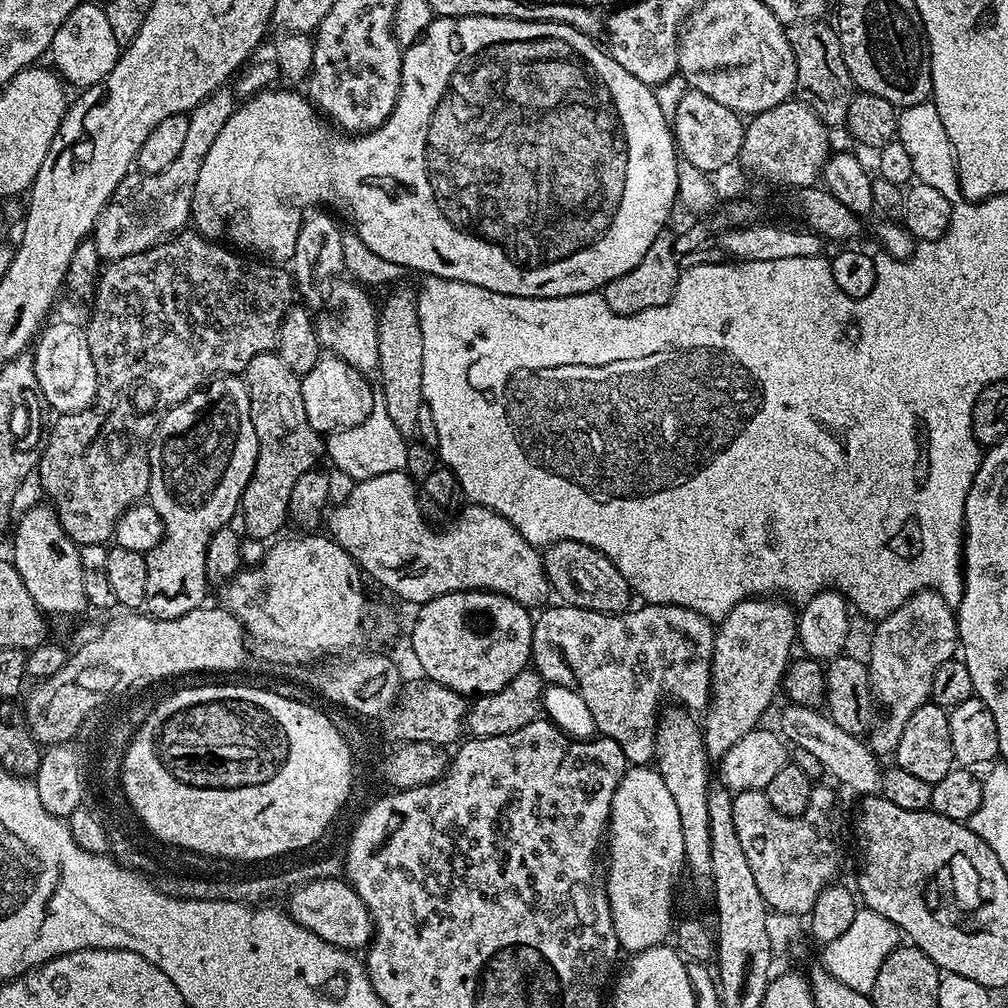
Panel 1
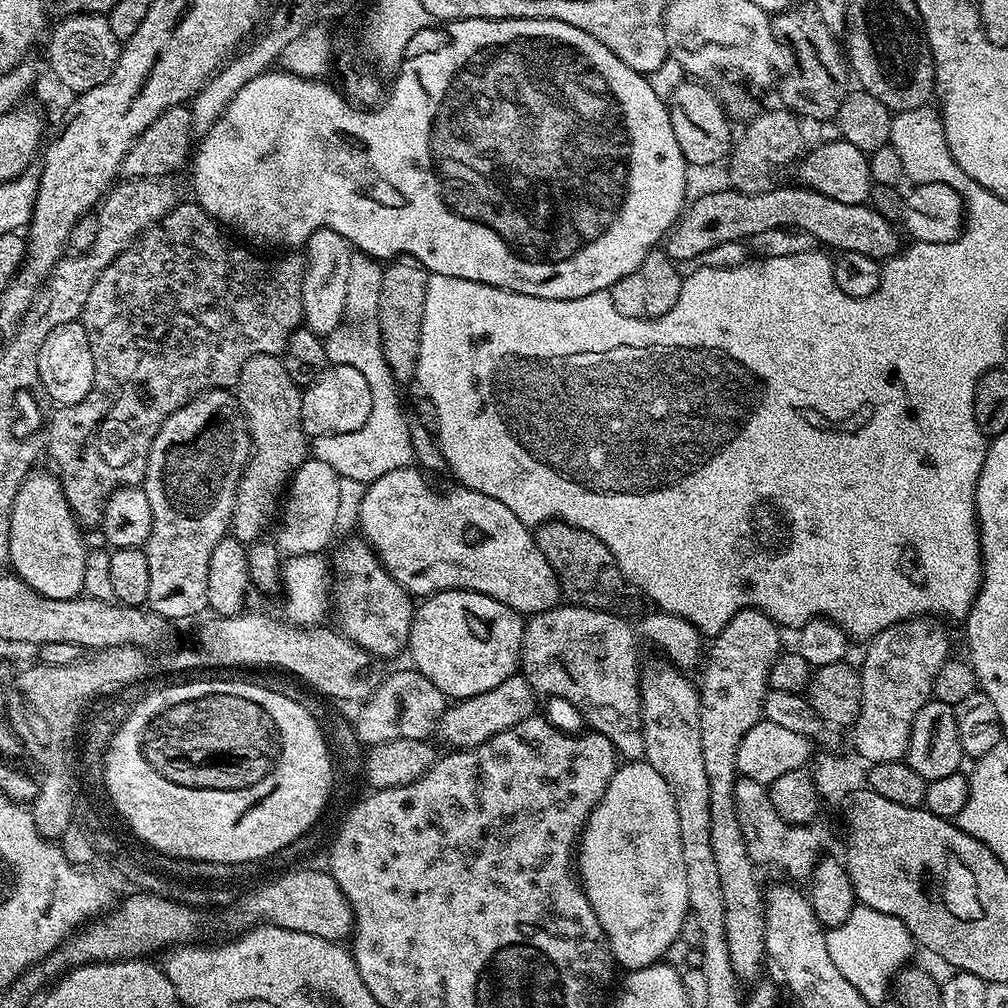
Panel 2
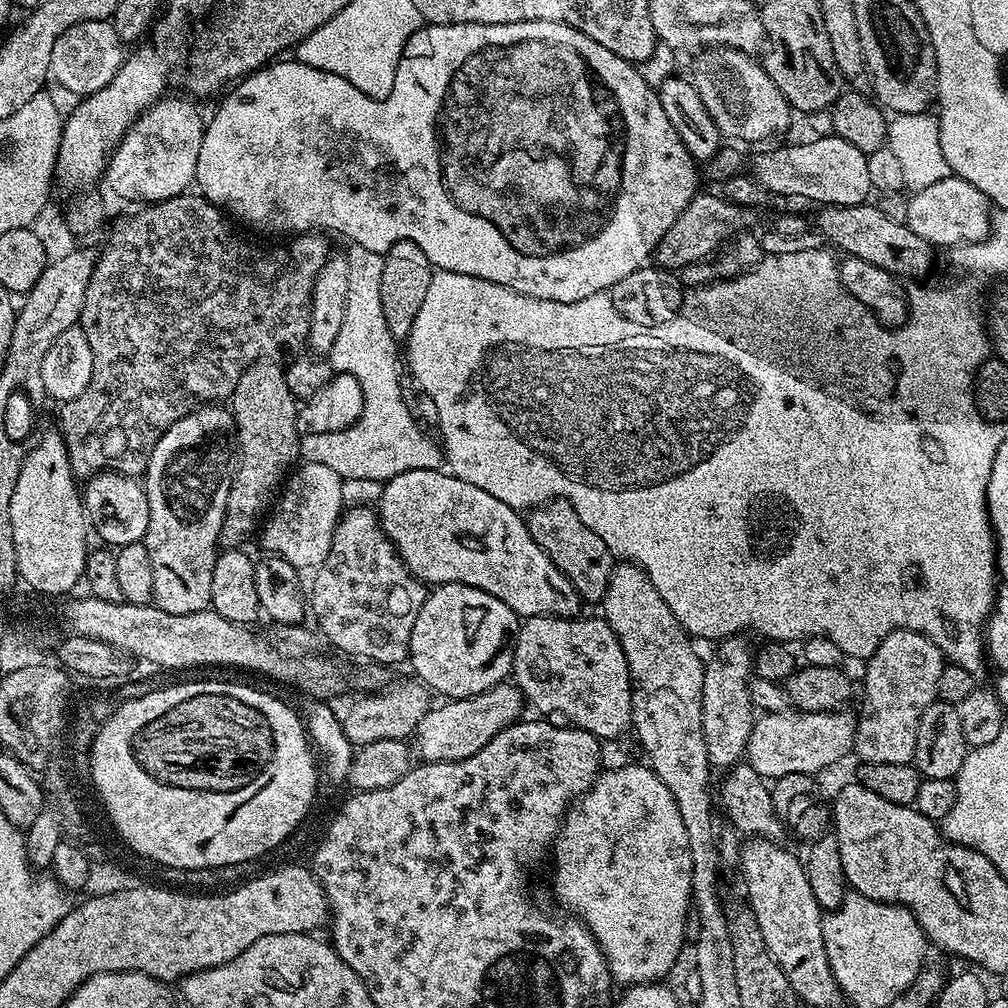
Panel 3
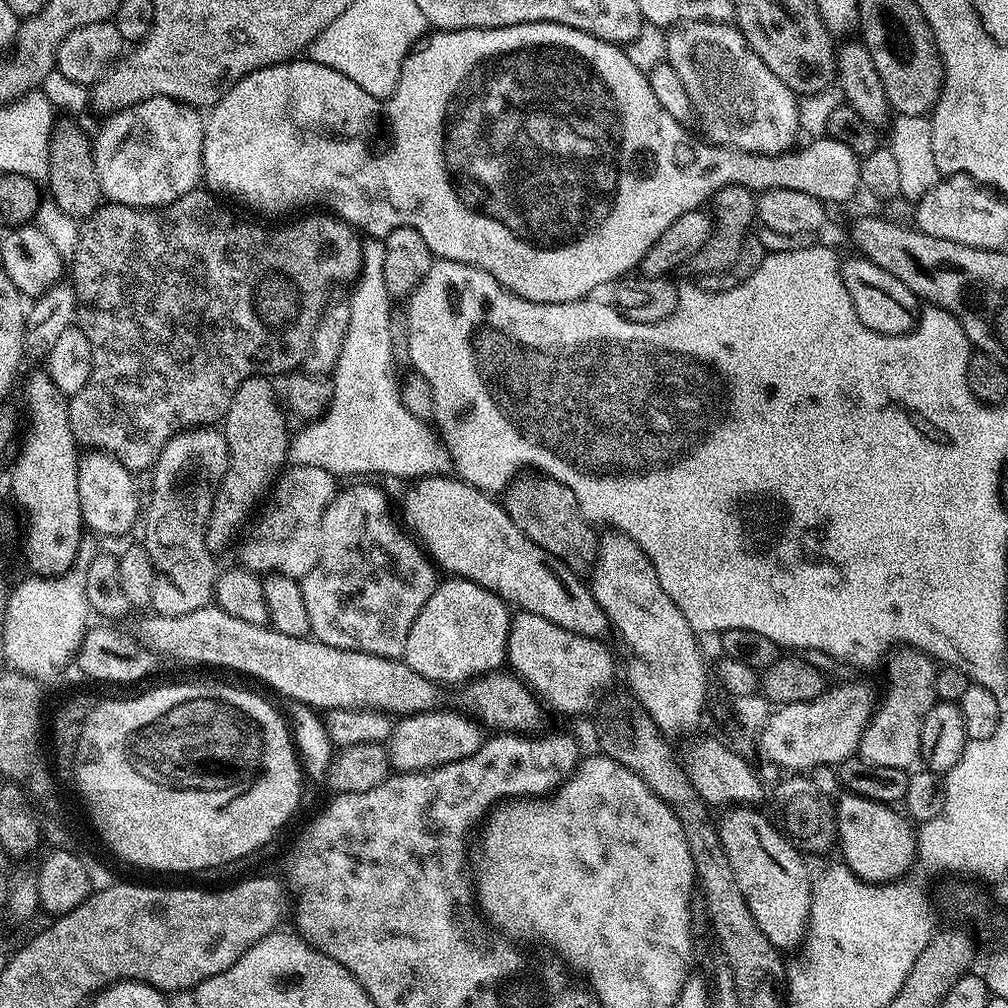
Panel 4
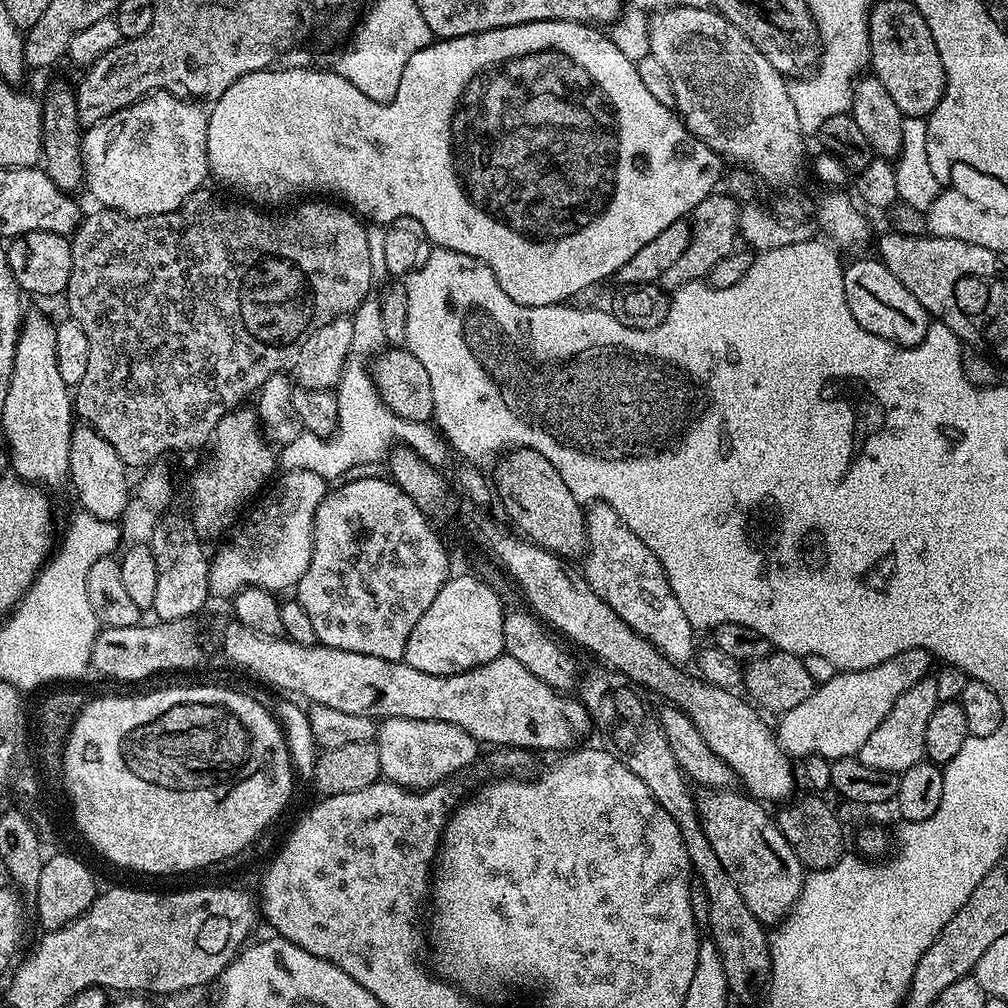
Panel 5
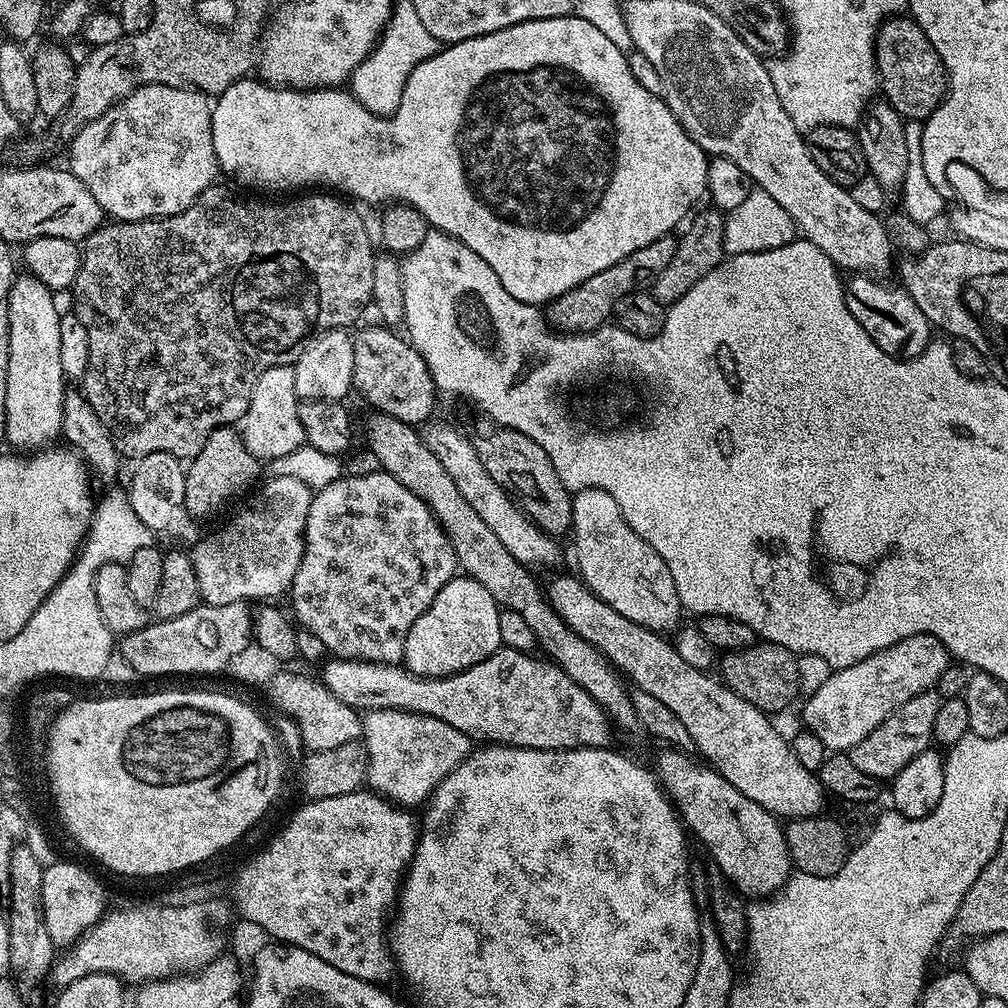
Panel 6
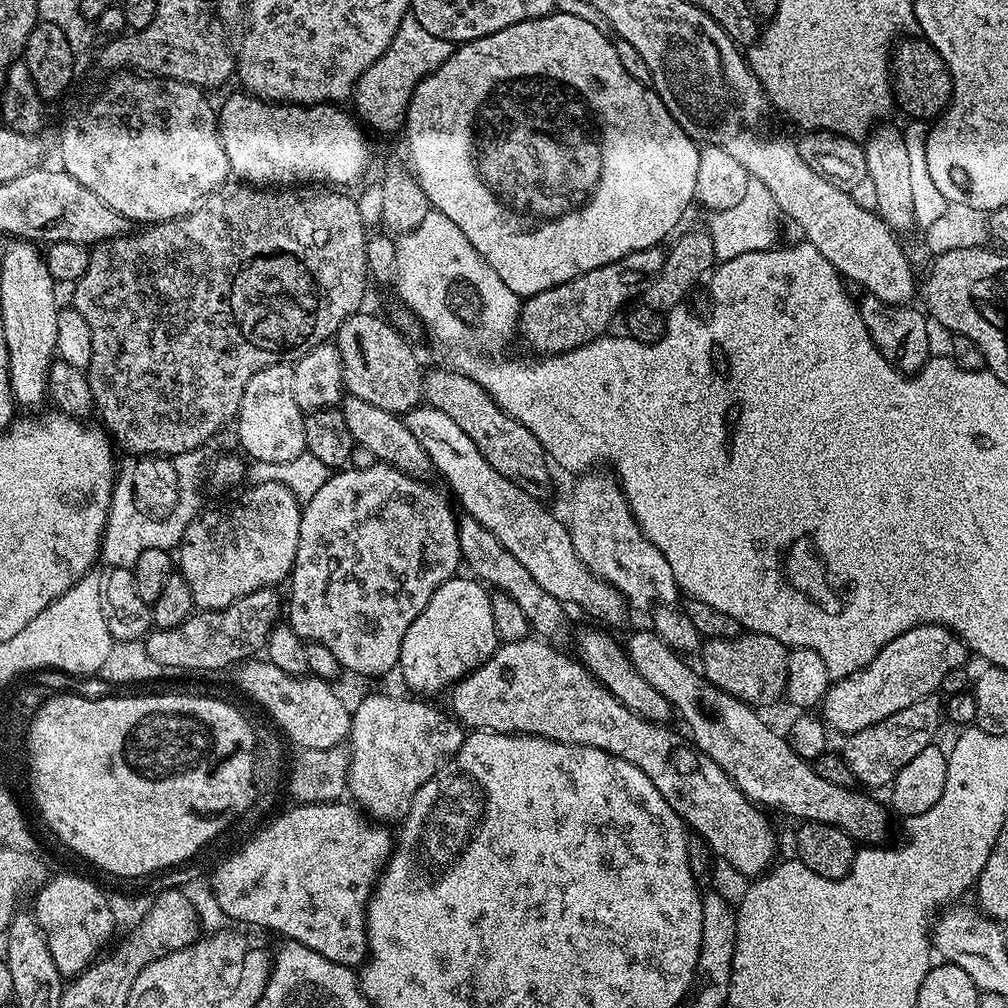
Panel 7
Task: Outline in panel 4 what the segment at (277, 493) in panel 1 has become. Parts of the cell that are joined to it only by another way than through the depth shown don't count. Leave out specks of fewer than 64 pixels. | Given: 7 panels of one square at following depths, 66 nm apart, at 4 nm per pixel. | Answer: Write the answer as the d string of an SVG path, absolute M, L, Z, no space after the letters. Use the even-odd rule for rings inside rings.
M264 374L248 376L246 382L242 382L238 386L238 390L234 394L234 398L228 407L228 413L226 413L223 418L222 431L228 443L228 469L224 471L224 479L220 481L216 489L216 494L212 497L212 511L208 513L208 522L204 526L206 546L213 554L220 554L220 551L222 551L232 539L235 541L237 537L241 535L240 527L242 527L244 523L244 527L249 523L250 517L257 511L261 501L269 495L270 489L275 485L278 477L285 471L286 465L289 463L289 417L286 415L281 401L278 399L277 389L275 392L275 390L272 389L271 383L273 384L273 381Z

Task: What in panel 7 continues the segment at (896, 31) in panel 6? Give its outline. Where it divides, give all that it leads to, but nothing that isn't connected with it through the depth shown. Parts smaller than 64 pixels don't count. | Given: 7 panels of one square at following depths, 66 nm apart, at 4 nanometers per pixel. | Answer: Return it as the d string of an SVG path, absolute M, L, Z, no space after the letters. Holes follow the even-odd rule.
M915 38L916 40L908 39L901 39L895 45L890 57L890 75L892 77L894 104L897 109L901 108L906 115L912 116L908 118L911 118L913 121L932 122L948 109L948 103L952 100L950 70L946 66L946 62L942 62L942 54L938 54L938 50L934 50L934 46L929 40L923 38Z

